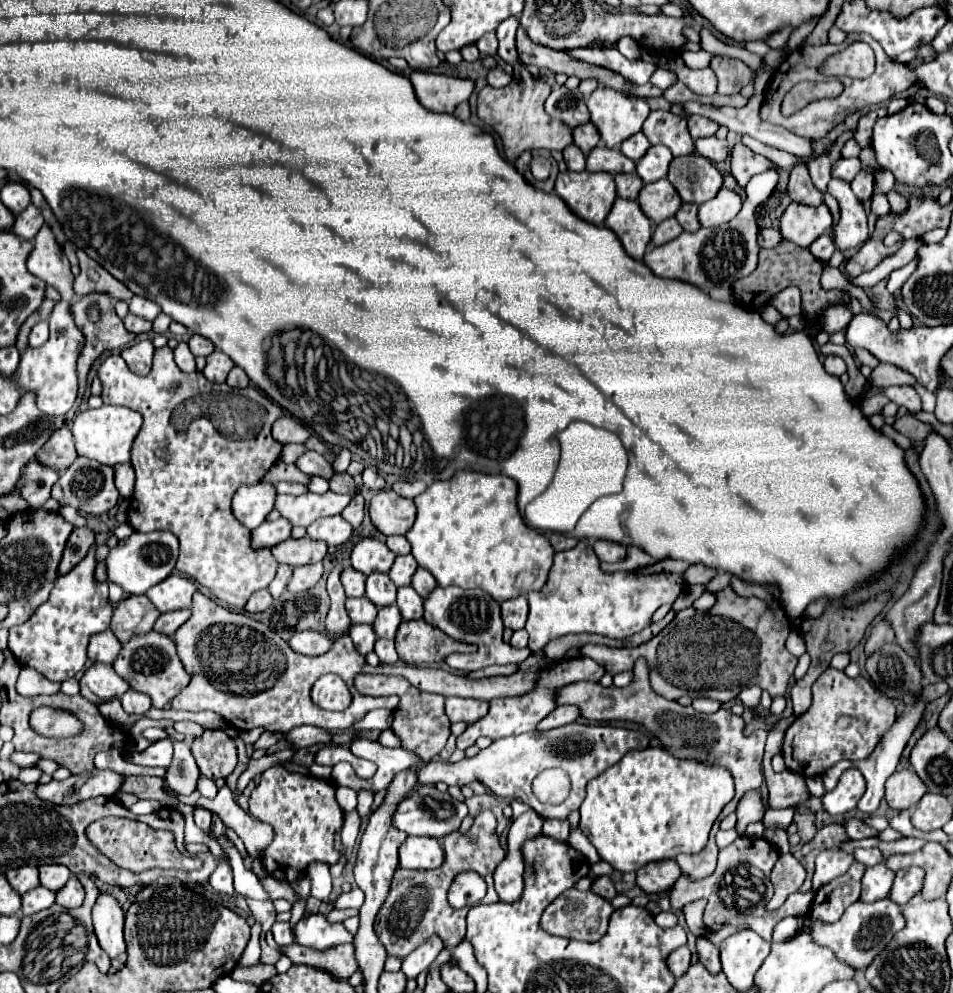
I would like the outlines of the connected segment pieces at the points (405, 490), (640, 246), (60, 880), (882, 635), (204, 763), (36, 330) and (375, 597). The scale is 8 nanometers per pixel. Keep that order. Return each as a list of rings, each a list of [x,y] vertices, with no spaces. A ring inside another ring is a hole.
[[[401,481],[401,483],[395,483],[395,485],[393,485],[393,491],[399,493],[399,495],[403,495],[403,497],[413,499],[413,497],[417,497],[419,493],[423,493],[425,487],[427,487],[425,481],[413,481],[413,483],[409,483],[409,481]]]
[[[619,197],[605,219],[605,227],[619,237],[629,257],[637,261],[643,259],[651,241],[651,221],[645,217],[637,201]]]
[[[41,865],[39,873],[41,873],[41,885],[51,891],[59,891],[71,877],[71,871],[65,865]]]
[[[879,621],[873,629],[871,629],[871,635],[865,643],[865,653],[871,655],[873,651],[877,651],[881,645],[885,643],[893,643],[895,641],[895,631],[891,629],[891,625],[887,621]]]
[[[205,731],[193,739],[191,753],[203,775],[209,779],[225,779],[237,765],[237,749],[231,737],[221,731]]]
[[[39,321],[39,323],[31,329],[29,345],[31,345],[31,347],[39,347],[39,345],[43,345],[43,343],[47,341],[47,337],[49,337],[49,325],[47,325],[47,321]]]
[[[371,573],[367,577],[367,593],[365,593],[377,607],[393,605],[397,597],[397,587],[389,579],[387,573]]]

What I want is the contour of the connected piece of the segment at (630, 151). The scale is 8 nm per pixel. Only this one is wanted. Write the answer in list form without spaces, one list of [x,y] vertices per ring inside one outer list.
[[[635,133],[635,137],[629,137],[627,141],[623,141],[621,145],[621,151],[623,155],[627,155],[631,161],[639,161],[647,149],[651,147],[651,143],[647,141],[647,137],[643,133]]]

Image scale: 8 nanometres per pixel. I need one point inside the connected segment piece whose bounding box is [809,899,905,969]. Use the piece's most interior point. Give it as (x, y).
(865, 928)

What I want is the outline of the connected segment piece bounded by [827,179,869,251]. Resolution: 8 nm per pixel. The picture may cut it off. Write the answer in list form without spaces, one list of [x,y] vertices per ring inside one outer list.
[[[831,179],[827,191],[839,201],[839,207],[841,207],[841,219],[835,227],[837,249],[841,251],[857,249],[863,241],[869,239],[867,213],[863,209],[863,203],[855,197],[847,181]]]

